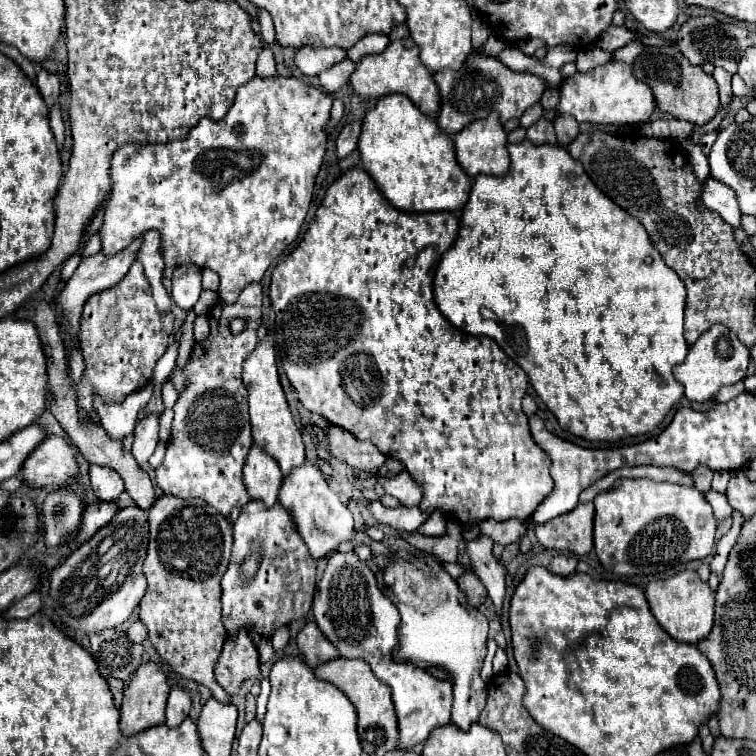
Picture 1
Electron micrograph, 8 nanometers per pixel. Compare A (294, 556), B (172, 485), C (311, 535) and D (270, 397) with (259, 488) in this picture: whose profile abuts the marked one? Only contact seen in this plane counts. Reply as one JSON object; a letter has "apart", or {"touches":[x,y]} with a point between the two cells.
{"A":{"touches":[263,503]},"B":{"touches":[241,473]},"C":{"touches":[279,489]},"D":{"touches":[270,457]}}

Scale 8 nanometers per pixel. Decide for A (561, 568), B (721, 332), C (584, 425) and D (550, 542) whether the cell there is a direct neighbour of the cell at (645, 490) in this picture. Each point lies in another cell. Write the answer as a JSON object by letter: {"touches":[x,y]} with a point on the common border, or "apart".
{"A":"apart","B":"apart","C":"apart","D":{"touches":[593,524]}}

